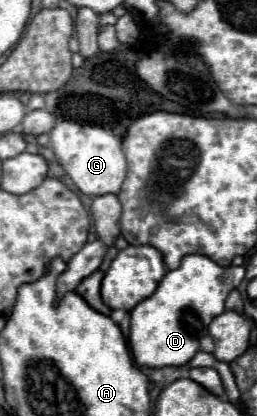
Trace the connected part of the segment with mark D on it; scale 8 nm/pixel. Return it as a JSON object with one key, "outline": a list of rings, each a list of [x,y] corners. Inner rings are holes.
{"outline":[[[186,255],[178,269],[166,273],[166,277],[160,281],[158,289],[154,291],[154,295],[140,301],[130,311],[130,337],[128,337],[128,343],[130,343],[130,351],[137,366],[161,368],[174,365],[174,367],[182,367],[198,353],[200,339],[206,337],[212,317],[224,313],[224,301],[226,301],[226,295],[232,289],[232,287],[228,287],[224,283],[222,273],[224,273],[224,269],[220,265],[216,265],[214,261],[210,261],[208,257]]]}

